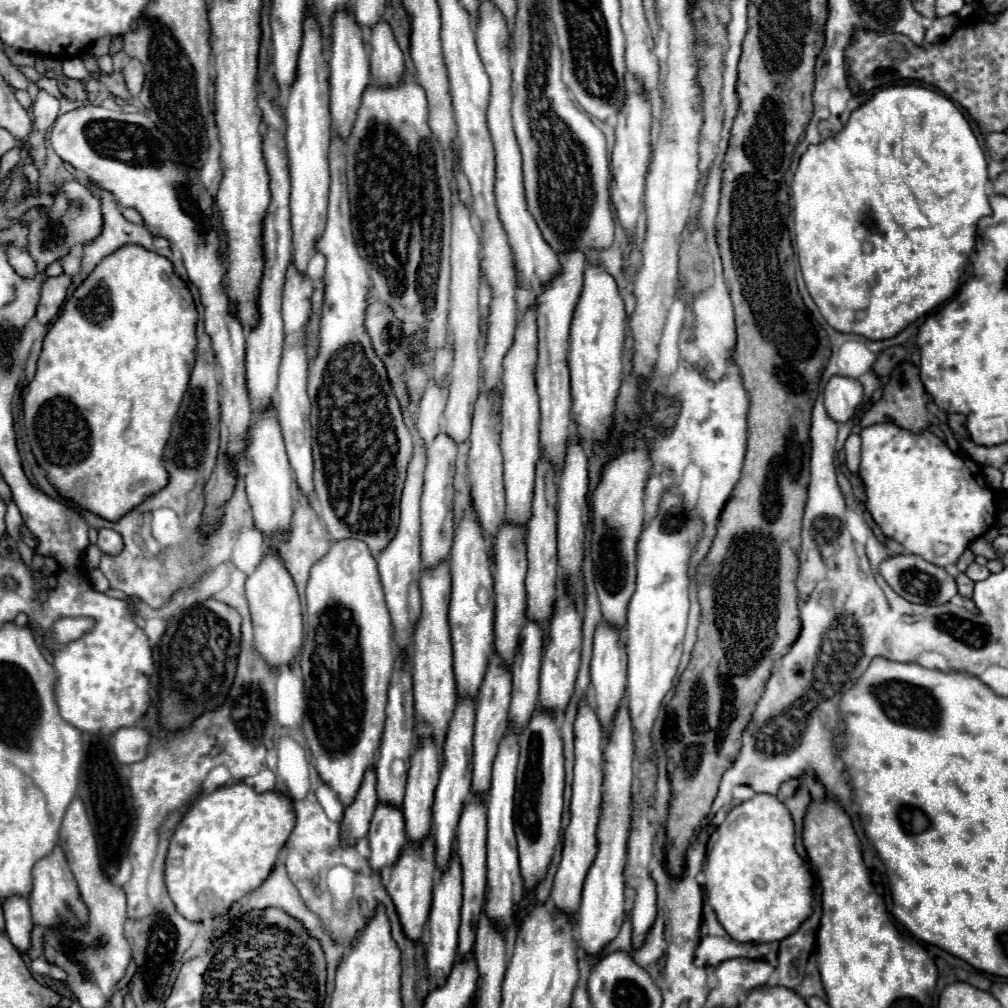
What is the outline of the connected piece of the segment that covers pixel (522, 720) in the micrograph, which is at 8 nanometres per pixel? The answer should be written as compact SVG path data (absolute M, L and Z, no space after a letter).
M527 620L519 636L515 660L511 664L513 700L509 708L509 722L519 724L519 730L531 718L539 698L539 670L545 640L543 636L543 626L537 620Z

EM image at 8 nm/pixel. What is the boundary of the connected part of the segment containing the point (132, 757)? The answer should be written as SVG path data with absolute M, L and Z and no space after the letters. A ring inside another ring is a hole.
M119 728L113 734L113 750L121 764L141 762L149 754L151 734L145 728Z

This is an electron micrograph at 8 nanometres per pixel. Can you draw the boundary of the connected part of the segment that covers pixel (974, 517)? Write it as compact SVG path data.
M885 422L863 428L861 440L863 458L859 476L867 492L865 506L871 512L875 524L883 530L883 534L903 544L907 552L945 568L949 564L955 564L955 560L965 552L965 548L995 524L993 494L985 482L981 466L971 458L951 452L949 446L933 432L925 430L921 434L911 434L891 422Z

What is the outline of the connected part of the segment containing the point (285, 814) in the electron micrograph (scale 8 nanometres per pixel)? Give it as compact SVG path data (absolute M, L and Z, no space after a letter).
M233 782L199 798L197 804L177 824L165 860L165 882L177 910L187 916L187 920L205 920L217 914L225 914L233 902L241 900L245 894L253 892L267 880L293 826L293 802L283 792L269 790L259 794L245 782Z

